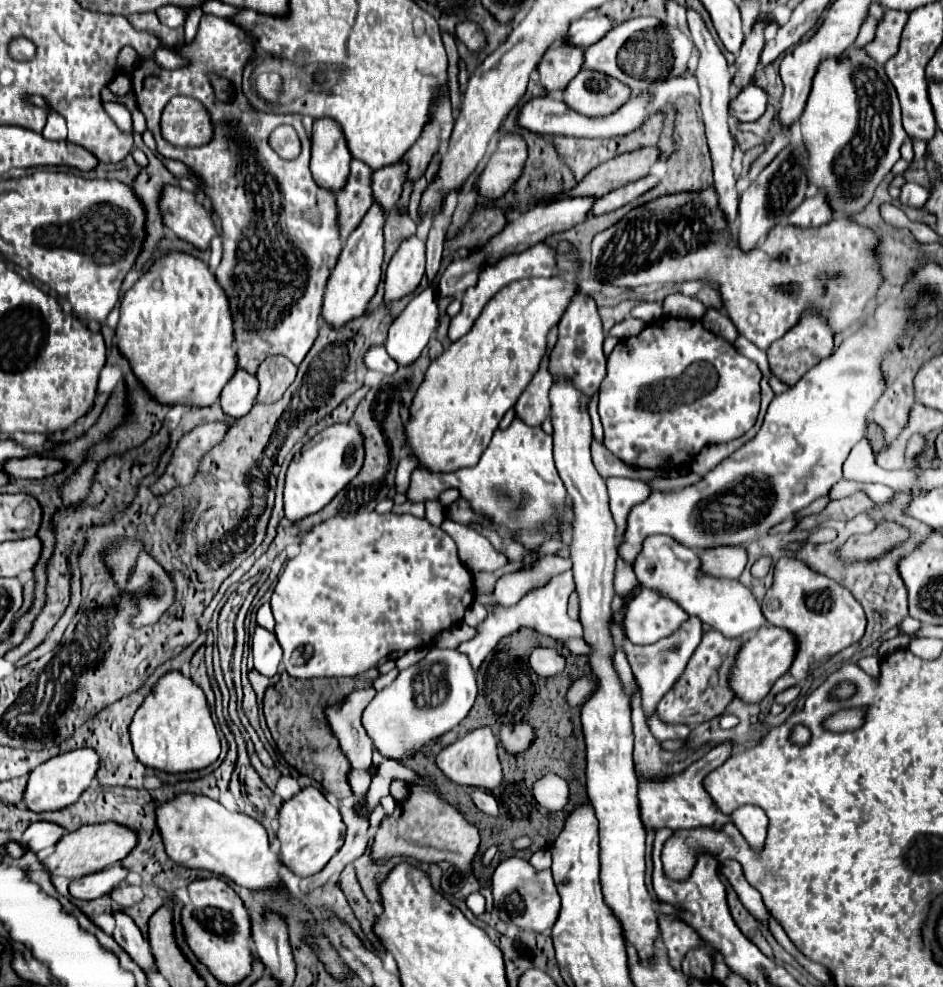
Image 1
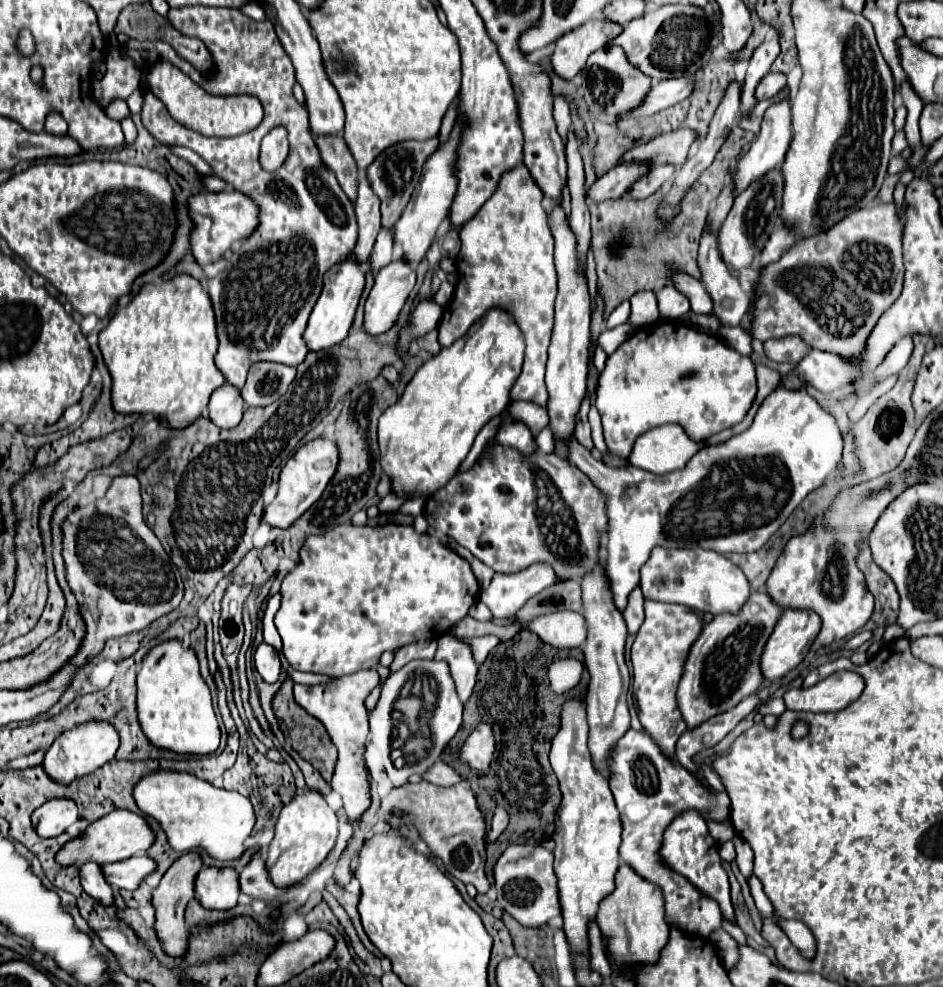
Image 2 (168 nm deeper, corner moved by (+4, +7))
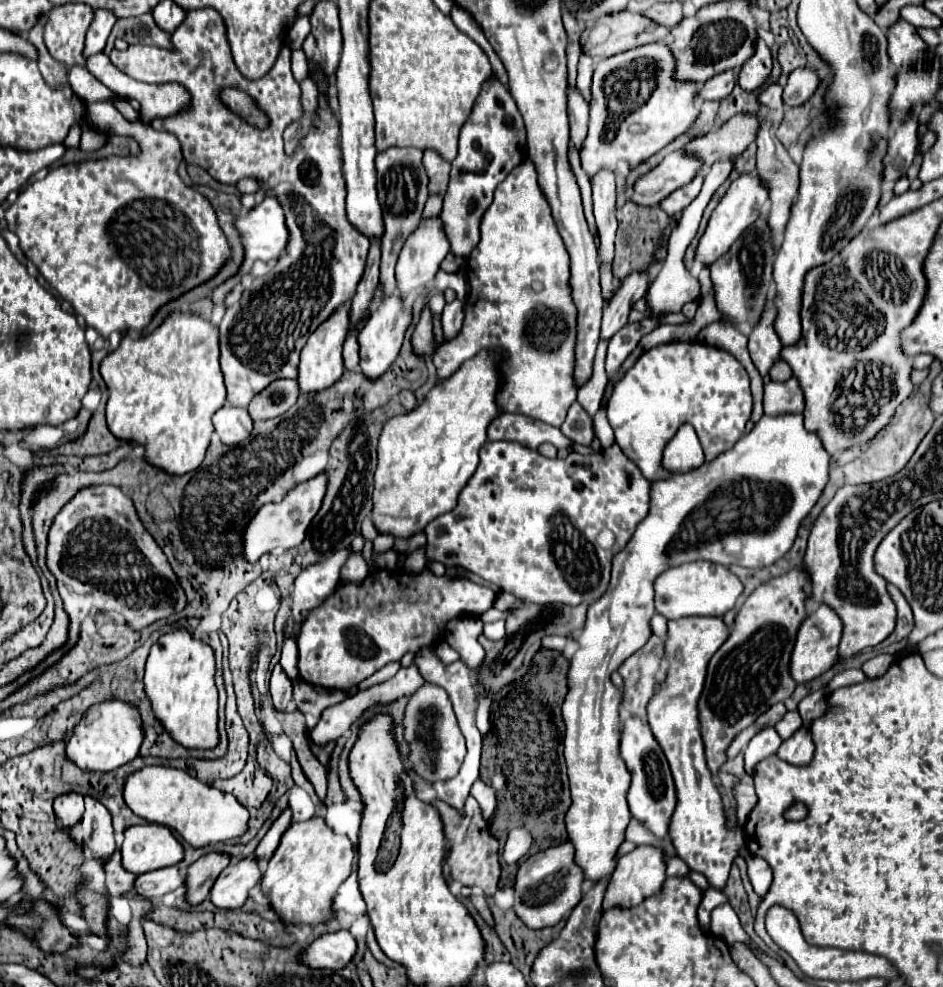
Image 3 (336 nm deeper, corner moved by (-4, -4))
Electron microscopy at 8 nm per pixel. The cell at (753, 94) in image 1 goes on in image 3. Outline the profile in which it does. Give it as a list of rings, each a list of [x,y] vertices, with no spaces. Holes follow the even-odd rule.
[[[795,69],[783,89],[783,103],[789,107],[803,105],[817,89],[817,75],[811,69]]]

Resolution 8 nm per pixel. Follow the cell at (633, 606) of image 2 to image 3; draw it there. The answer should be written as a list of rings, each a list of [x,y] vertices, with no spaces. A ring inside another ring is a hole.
[[[655,613],[655,615],[651,617],[651,627],[653,627],[653,635],[665,637],[665,633],[667,633],[667,619],[661,617],[659,613]]]

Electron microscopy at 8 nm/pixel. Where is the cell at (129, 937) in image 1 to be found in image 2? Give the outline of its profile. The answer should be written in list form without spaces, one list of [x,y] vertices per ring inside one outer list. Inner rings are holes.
[[[85,862],[79,866],[79,876],[81,876],[81,886],[87,894],[97,898],[101,904],[111,906],[113,904],[113,890],[107,884],[103,870],[95,862]]]

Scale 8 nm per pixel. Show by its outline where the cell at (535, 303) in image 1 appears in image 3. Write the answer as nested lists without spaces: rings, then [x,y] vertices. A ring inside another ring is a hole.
[[[485,349],[481,351],[479,355],[475,355],[473,359],[465,361],[451,377],[447,379],[441,379],[437,381],[437,385],[425,395],[425,399],[413,409],[413,411],[407,411],[403,415],[397,415],[397,417],[391,417],[383,431],[381,431],[381,437],[379,437],[379,447],[377,447],[377,455],[379,455],[379,463],[377,463],[377,471],[375,471],[375,491],[373,491],[373,523],[379,531],[385,531],[385,533],[393,533],[395,537],[409,537],[421,529],[425,529],[425,525],[441,515],[441,513],[447,513],[451,511],[455,505],[457,505],[457,495],[459,491],[467,485],[467,481],[471,479],[471,475],[475,473],[477,465],[479,465],[479,449],[485,445],[487,441],[487,427],[491,425],[493,417],[497,417],[501,413],[499,405],[495,403],[495,397],[501,389],[501,383],[503,383],[503,377],[501,377],[501,361],[505,361],[505,351],[503,349]]]

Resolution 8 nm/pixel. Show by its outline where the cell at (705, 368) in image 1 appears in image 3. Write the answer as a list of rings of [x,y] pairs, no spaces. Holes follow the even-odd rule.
[[[673,341],[645,351],[637,359],[637,365],[633,365],[633,369],[629,369],[629,373],[625,373],[621,381],[617,381],[607,403],[607,419],[615,431],[615,443],[621,447],[621,451],[629,459],[633,459],[635,465],[639,465],[645,479],[659,481],[667,479],[667,473],[661,467],[663,447],[683,423],[695,427],[697,437],[705,451],[705,461],[709,461],[715,459],[719,453],[731,449],[741,439],[741,435],[745,433],[745,425],[751,419],[751,409],[753,397],[749,387],[749,375],[731,353],[715,349],[711,345],[703,345],[699,341],[689,343]]]

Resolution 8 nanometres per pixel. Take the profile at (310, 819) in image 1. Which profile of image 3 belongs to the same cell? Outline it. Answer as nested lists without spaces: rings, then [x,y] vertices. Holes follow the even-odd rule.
[[[311,817],[307,821],[291,823],[291,827],[283,833],[261,885],[263,893],[269,895],[273,909],[287,925],[313,925],[329,919],[327,911],[331,907],[331,899],[337,887],[349,877],[351,867],[353,851],[347,835],[337,835],[323,817]]]

